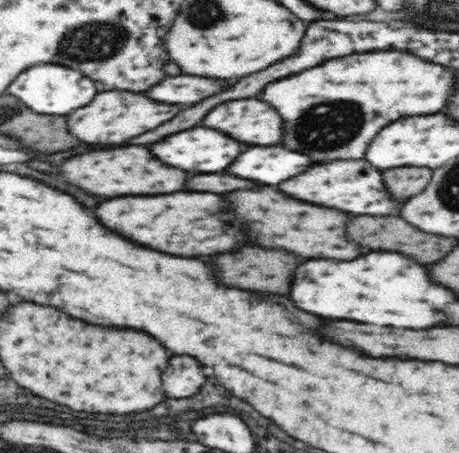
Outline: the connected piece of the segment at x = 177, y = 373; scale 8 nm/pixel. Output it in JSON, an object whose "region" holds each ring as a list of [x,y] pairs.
{"region":[[[176,356],[166,368],[166,374],[162,374],[162,380],[166,382],[164,384],[166,396],[188,398],[196,394],[196,390],[202,386],[200,382],[204,380],[204,374],[200,372],[200,366],[198,362],[194,362],[194,358]]]}

